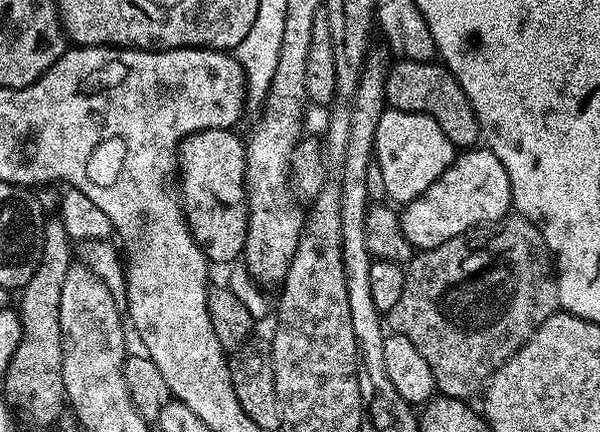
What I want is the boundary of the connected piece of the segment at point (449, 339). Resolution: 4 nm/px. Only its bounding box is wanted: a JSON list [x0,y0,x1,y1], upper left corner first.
[389,215,560,399]

